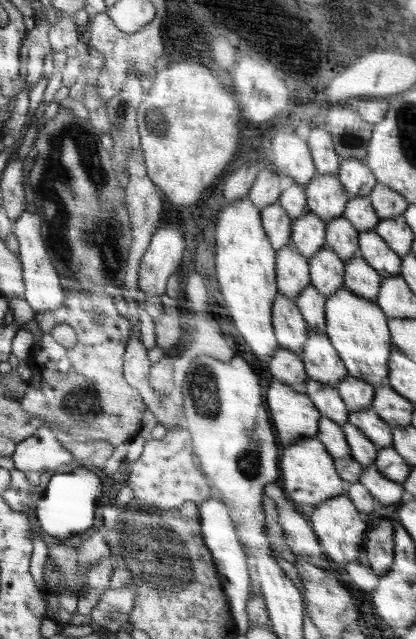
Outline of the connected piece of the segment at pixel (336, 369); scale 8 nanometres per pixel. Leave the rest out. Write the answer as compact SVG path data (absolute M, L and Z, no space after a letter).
M308 329L308 339L302 348L300 356L308 379L316 380L334 389L347 371L343 360L333 348L325 331Z

